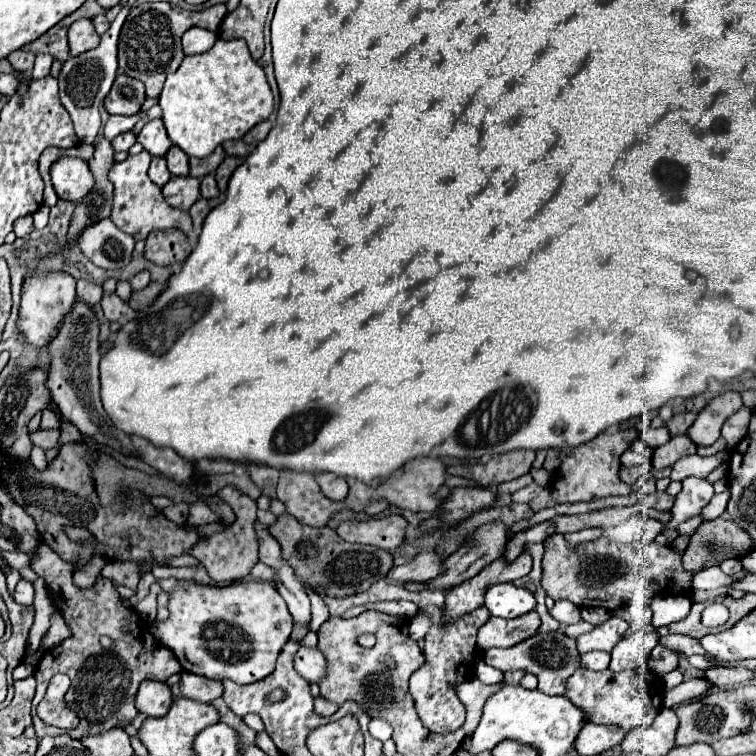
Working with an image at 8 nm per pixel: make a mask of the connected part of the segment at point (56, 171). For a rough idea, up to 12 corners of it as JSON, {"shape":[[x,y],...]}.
{"shape":[[62,158],[52,184],[62,200],[80,202],[94,186],[88,162]]}

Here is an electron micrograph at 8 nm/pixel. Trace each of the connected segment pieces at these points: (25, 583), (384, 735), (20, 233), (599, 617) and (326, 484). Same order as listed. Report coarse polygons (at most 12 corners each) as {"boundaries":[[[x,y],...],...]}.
{"boundaries":[[[20,579],[13,595],[22,606],[33,605],[33,583]],[[373,718],[370,734],[380,740],[391,738],[393,728],[383,718]],[[32,216],[14,222],[14,234],[24,238],[32,232]],[[582,608],[582,620],[594,626],[606,622],[606,608]],[[314,474],[320,490],[330,500],[344,500],[348,484],[334,474]]]}

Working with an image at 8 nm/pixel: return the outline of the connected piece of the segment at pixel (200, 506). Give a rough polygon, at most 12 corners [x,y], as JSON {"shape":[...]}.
{"shape":[[204,502],[190,504],[188,526],[224,522]]}

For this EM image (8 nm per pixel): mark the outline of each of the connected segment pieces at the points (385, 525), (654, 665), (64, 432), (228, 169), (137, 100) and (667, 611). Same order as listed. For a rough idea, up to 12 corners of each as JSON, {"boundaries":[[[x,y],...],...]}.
{"boundaries":[[[402,516],[348,520],[336,528],[346,542],[394,550]],[[658,644],[648,666],[658,676],[674,670],[674,652]],[[70,422],[60,426],[60,444],[74,438],[82,440],[78,428]],[[228,156],[216,170],[220,192],[226,192],[232,172],[242,164]],[[120,74],[104,100],[108,114],[136,114],[142,82]],[[660,594],[652,600],[652,624],[682,620],[688,594]]]}

